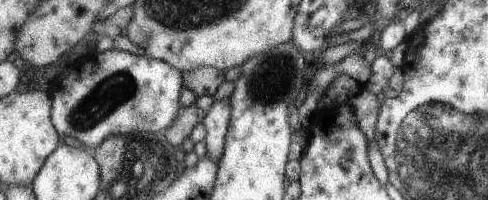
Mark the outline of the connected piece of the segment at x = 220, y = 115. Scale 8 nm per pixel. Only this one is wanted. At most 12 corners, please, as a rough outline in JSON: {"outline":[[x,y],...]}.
{"outline":[[229,98],[214,99],[201,122],[205,152],[219,158],[230,118]]}

